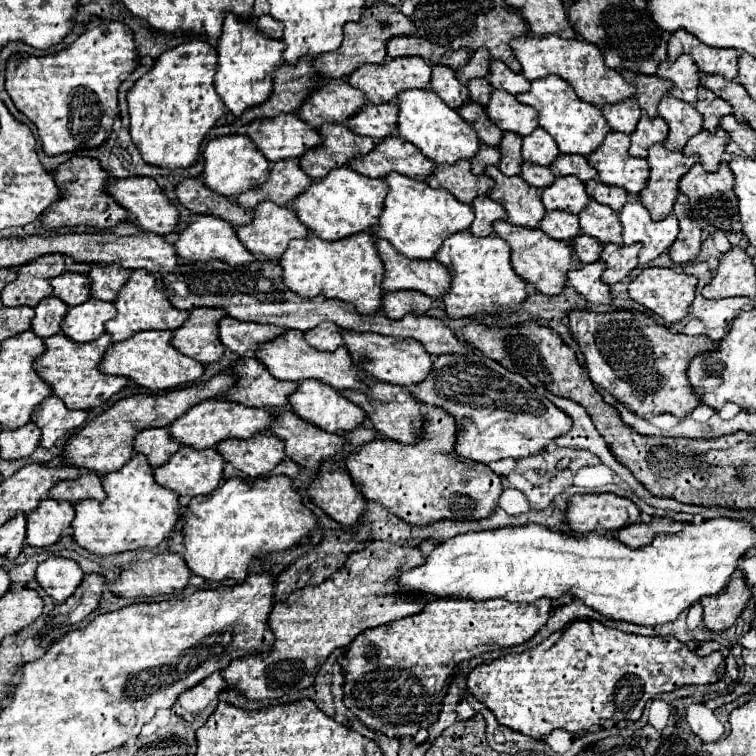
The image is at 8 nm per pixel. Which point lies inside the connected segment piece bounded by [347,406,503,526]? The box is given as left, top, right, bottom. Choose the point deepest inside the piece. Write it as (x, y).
(422, 483)

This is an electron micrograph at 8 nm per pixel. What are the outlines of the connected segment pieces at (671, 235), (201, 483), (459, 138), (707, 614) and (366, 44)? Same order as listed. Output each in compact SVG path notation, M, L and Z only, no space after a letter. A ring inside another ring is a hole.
M627 202L619 212L619 222L623 226L623 244L645 244L639 252L639 264L647 264L649 260L663 254L675 242L679 232L675 214L655 222L641 202Z
M183 446L167 464L155 468L155 480L179 496L199 496L219 486L223 468L225 460L215 448L197 450L193 446Z
M403 90L397 96L397 106L399 106L397 134L403 140L415 144L435 164L441 164L441 162L453 164L455 160L461 160L461 158L471 160L471 156L475 156L475 152L479 150L479 138L471 128L471 124L461 120L455 110L451 110L447 104L443 104L443 100L439 100L439 96L435 96L435 92Z
M735 570L731 574L727 588L723 588L719 596L705 596L699 600L703 606L705 626L715 632L727 630L743 612L749 598L751 598L751 590L745 584L745 576L741 570Z
M377 2L369 8L363 10L363 16L359 22L347 22L343 26L343 44L339 46L339 50L335 52L327 52L323 56L317 56L313 60L313 68L315 72L325 78L325 80L331 80L331 78L345 78L349 76L359 64L383 64L387 58L387 52L385 52L385 42L393 36L401 36L401 34L413 34L413 24L411 24L411 18L407 18L405 14L401 14L395 6L391 4L385 4L385 2Z

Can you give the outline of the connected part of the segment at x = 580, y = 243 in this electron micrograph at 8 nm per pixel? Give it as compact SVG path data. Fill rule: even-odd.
M581 234L581 236L573 238L573 248L575 248L579 260L583 264L589 264L589 262L599 260L599 252L603 250L603 244L599 240L595 240L595 238L589 238L589 236Z

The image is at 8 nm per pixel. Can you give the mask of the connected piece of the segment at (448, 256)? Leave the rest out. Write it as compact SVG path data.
M467 230L451 234L439 252L435 254L435 260L447 266L451 284L447 294L441 298L445 304L445 314L449 318L461 318L461 316L475 316L475 314L497 314L501 308L515 308L519 302L523 302L527 294L527 282L519 278L509 262L509 244L499 236L485 236L477 238Z

